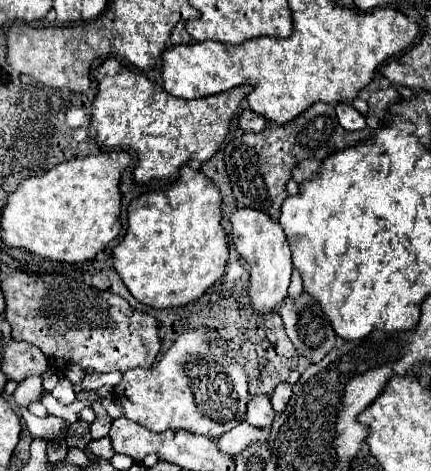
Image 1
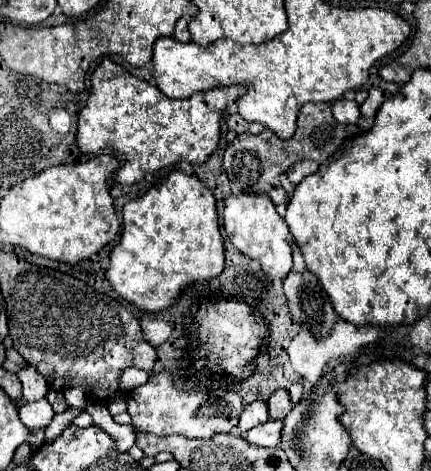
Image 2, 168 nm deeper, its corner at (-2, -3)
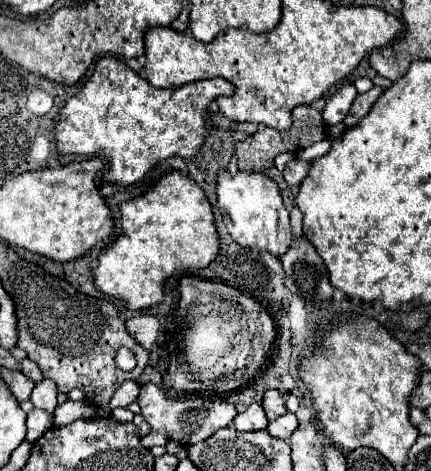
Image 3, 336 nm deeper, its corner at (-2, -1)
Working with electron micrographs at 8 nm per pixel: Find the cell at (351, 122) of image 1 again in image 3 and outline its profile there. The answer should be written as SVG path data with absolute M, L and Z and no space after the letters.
M342 84L332 96L326 98L324 110L322 110L322 118L328 126L334 126L338 122L344 120L344 116L348 114L348 108L352 106L354 98L356 98L356 88L354 84Z

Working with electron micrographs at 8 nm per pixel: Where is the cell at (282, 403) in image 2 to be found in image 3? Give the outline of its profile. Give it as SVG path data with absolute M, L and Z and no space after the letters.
M268 390L264 394L262 408L264 408L268 420L276 420L278 416L284 416L284 412L288 412L286 406L284 406L284 398L282 398L282 394L278 390Z

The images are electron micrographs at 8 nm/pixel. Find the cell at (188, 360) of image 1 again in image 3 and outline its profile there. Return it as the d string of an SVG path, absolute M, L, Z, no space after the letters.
M154 384L142 386L142 392L138 396L138 404L142 408L144 420L152 426L152 430L166 430L170 440L176 440L184 446L190 446L190 444L196 444L196 442L210 438L216 430L230 426L232 420L238 414L236 406L230 404L230 402L224 402L224 400L214 402L214 400L206 400L206 398L200 398L200 396L178 398L178 400L166 398L164 392Z

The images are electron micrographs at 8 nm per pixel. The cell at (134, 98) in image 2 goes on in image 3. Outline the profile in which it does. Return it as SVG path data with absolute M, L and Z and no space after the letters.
M104 56L96 62L94 74L84 84L84 88L76 96L66 100L64 106L58 110L56 122L54 122L56 150L58 154L82 154L82 156L104 158L106 170L102 174L102 180L112 184L122 184L122 186L136 184L154 164L170 156L182 156L182 158L196 156L206 134L206 128L204 128L206 106L222 94L224 96L234 94L234 86L224 78L198 80L178 88L154 88L142 76L138 76L132 68L128 68L124 62Z

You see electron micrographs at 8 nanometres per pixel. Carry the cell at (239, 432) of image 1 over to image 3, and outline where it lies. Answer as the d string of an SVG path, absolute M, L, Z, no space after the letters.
M284 414L280 418L276 418L276 422L270 422L268 424L268 432L274 436L274 438L282 438L282 440L288 440L292 436L292 432L298 428L298 420L294 414Z

